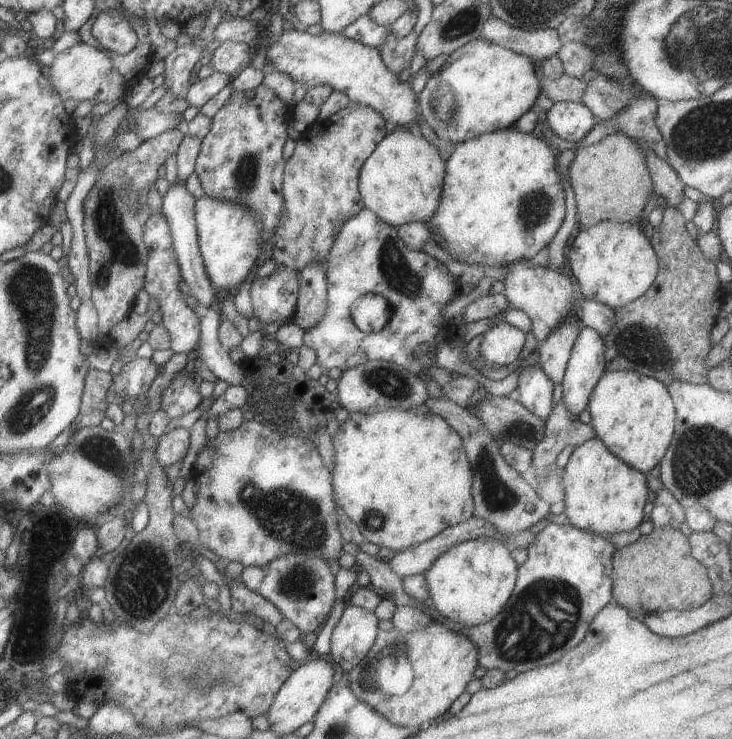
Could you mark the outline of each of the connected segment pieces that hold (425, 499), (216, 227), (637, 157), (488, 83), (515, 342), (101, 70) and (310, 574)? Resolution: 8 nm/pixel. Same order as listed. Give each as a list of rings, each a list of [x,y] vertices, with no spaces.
[[[423,404],[409,410],[389,408],[377,414],[350,412],[333,434],[333,470],[330,474],[336,508],[359,529],[366,542],[402,551],[433,538],[445,528],[467,520],[473,514],[470,494],[473,470],[459,434]]]
[[[205,196],[194,200],[194,220],[198,252],[209,283],[221,292],[221,296],[226,294],[224,291],[239,288],[253,263],[257,263],[263,254],[260,221],[242,205]]]
[[[612,133],[595,144],[579,148],[567,170],[576,202],[576,220],[589,228],[601,220],[640,222],[641,210],[651,195],[653,183],[645,158],[636,142],[624,133]]]
[[[483,38],[470,40],[461,46],[461,48],[457,48],[457,50],[448,54],[447,58],[445,58],[445,61],[441,64],[441,66],[439,66],[438,70],[432,73],[427,79],[423,90],[421,90],[421,92],[417,95],[417,111],[420,119],[431,127],[430,131],[434,132],[437,138],[454,144],[465,142],[466,140],[483,133],[513,127],[517,120],[519,120],[519,118],[521,118],[521,116],[523,116],[523,114],[531,108],[539,94],[540,89],[538,86],[537,76],[535,75],[536,69],[537,65],[530,58],[527,58],[527,56],[517,52],[513,52],[513,50],[509,50],[509,48],[505,48],[505,46],[493,44],[493,42],[489,42],[489,40]]]
[[[502,315],[493,317],[493,326],[481,333],[479,356],[485,362],[495,366],[509,366],[519,360],[518,355],[523,347],[525,334],[509,325]]]
[[[79,42],[62,52],[55,53],[53,62],[48,66],[49,85],[59,96],[60,100],[76,100],[81,103],[85,100],[104,101],[105,103],[120,101],[127,90],[127,84],[121,76],[113,69],[111,60],[102,50],[96,50],[83,42]]]
[[[289,554],[275,558],[265,566],[243,567],[240,580],[248,590],[271,602],[302,635],[317,630],[317,626],[330,614],[336,596],[334,576],[329,568],[327,560],[307,554]]]

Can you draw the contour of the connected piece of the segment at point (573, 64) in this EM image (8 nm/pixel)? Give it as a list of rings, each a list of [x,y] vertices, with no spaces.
[[[577,41],[561,44],[556,55],[561,61],[563,73],[576,79],[591,70],[595,58],[593,50],[589,50],[584,43]]]

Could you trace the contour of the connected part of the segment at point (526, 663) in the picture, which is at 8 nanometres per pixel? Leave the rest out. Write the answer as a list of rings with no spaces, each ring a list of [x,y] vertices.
[[[550,523],[545,524],[541,530],[539,530],[537,533],[535,533],[535,538],[533,538],[533,542],[529,545],[529,548],[527,548],[527,554],[525,561],[520,565],[517,566],[517,572],[516,572],[516,581],[515,586],[513,587],[513,592],[509,595],[509,600],[505,602],[505,606],[501,608],[501,612],[499,614],[495,614],[489,622],[485,622],[485,624],[480,624],[477,626],[470,626],[470,627],[464,627],[462,624],[451,622],[450,620],[447,620],[447,618],[443,618],[441,614],[437,612],[437,609],[435,609],[427,600],[419,601],[411,596],[405,590],[403,590],[402,586],[402,579],[395,574],[395,572],[391,572],[391,569],[389,566],[387,566],[387,563],[384,561],[381,561],[379,558],[377,558],[376,555],[370,556],[363,552],[359,547],[357,548],[357,552],[354,555],[354,558],[356,560],[356,567],[361,568],[363,571],[367,572],[370,578],[369,588],[372,590],[380,593],[381,595],[391,596],[392,602],[396,606],[408,606],[411,608],[417,608],[417,610],[421,610],[427,618],[431,622],[435,622],[435,624],[441,624],[443,628],[447,628],[449,632],[457,632],[457,634],[461,634],[461,636],[465,636],[465,638],[469,638],[471,642],[473,643],[473,646],[477,648],[477,664],[478,666],[483,666],[485,669],[497,669],[501,670],[501,672],[511,672],[511,670],[514,670],[517,673],[523,673],[525,671],[528,671],[529,669],[534,669],[539,666],[547,666],[548,664],[551,664],[552,662],[557,661],[561,656],[565,654],[565,652],[569,652],[572,648],[575,648],[577,644],[581,642],[581,639],[583,638],[584,634],[587,633],[587,630],[589,628],[590,622],[595,618],[595,614],[603,608],[607,603],[612,601],[612,556],[615,552],[615,546],[609,542],[609,540],[605,539],[604,535],[595,536],[595,534],[592,534],[592,532],[584,531],[583,529],[575,528],[574,526],[567,525],[567,524],[557,524],[557,523]]]

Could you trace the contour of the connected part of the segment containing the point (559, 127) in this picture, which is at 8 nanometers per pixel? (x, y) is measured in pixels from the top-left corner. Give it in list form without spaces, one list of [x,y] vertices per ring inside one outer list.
[[[571,101],[553,103],[546,111],[545,119],[555,136],[575,143],[581,141],[597,122],[589,108]]]

